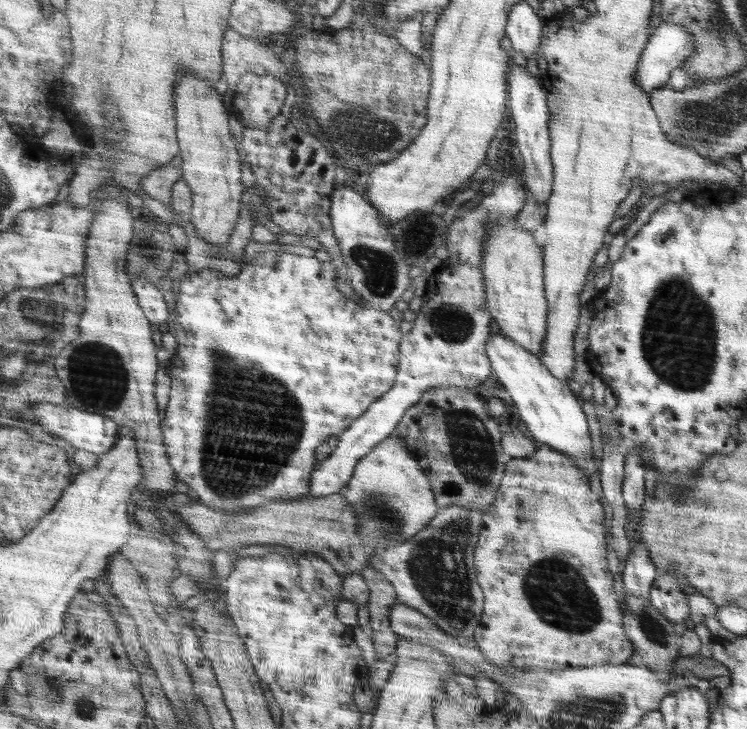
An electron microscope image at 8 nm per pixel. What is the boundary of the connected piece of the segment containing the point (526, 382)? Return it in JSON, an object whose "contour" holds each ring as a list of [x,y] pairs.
{"contour":[[[490,333],[485,348],[488,349],[488,357],[492,362],[492,373],[514,401],[519,413],[519,424],[525,432],[534,442],[547,444],[566,453],[575,460],[578,468],[581,468],[583,475],[589,480],[596,472],[596,464],[592,457],[588,421],[582,411],[580,399],[566,383],[558,380],[541,364],[538,356],[504,333]]]}

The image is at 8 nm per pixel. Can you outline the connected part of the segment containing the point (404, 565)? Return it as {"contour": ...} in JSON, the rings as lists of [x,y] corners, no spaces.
{"contour":[[[450,505],[440,509],[429,527],[406,543],[379,552],[366,566],[379,570],[396,592],[398,602],[418,609],[433,620],[448,636],[466,642],[473,640],[481,624],[484,596],[476,583],[474,549],[482,527],[483,512]]]}

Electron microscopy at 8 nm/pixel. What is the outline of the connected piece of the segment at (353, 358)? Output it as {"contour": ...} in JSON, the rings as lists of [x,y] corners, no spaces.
{"contour":[[[263,251],[250,263],[242,265],[236,276],[228,278],[222,271],[203,269],[189,277],[184,276],[181,280],[179,294],[176,296],[179,297],[177,307],[173,310],[176,316],[172,315],[168,322],[169,330],[177,339],[179,347],[172,363],[166,368],[173,378],[173,391],[169,407],[163,412],[163,429],[168,456],[176,469],[178,482],[182,481],[188,486],[195,500],[232,516],[262,507],[270,501],[300,500],[309,497],[309,480],[312,478],[313,468],[319,462],[315,457],[316,448],[321,444],[330,444],[334,436],[341,436],[374,402],[393,387],[401,353],[398,352],[398,344],[403,340],[400,324],[388,314],[388,311],[370,306],[360,307],[356,302],[340,294],[334,286],[334,280],[340,276],[341,272],[338,272],[328,259],[318,262],[316,257],[300,258],[300,255],[284,254],[284,258],[276,258],[274,264],[274,258],[268,258],[268,251]]]}

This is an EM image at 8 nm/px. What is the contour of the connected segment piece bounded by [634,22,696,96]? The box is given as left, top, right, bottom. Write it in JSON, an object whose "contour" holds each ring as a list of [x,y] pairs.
{"contour":[[[661,23],[654,29],[654,35],[650,37],[649,44],[646,45],[645,51],[642,52],[636,77],[634,77],[636,86],[640,86],[648,96],[652,91],[667,86],[673,72],[682,67],[684,60],[692,57],[694,47],[696,47],[694,35],[683,24]]]}

